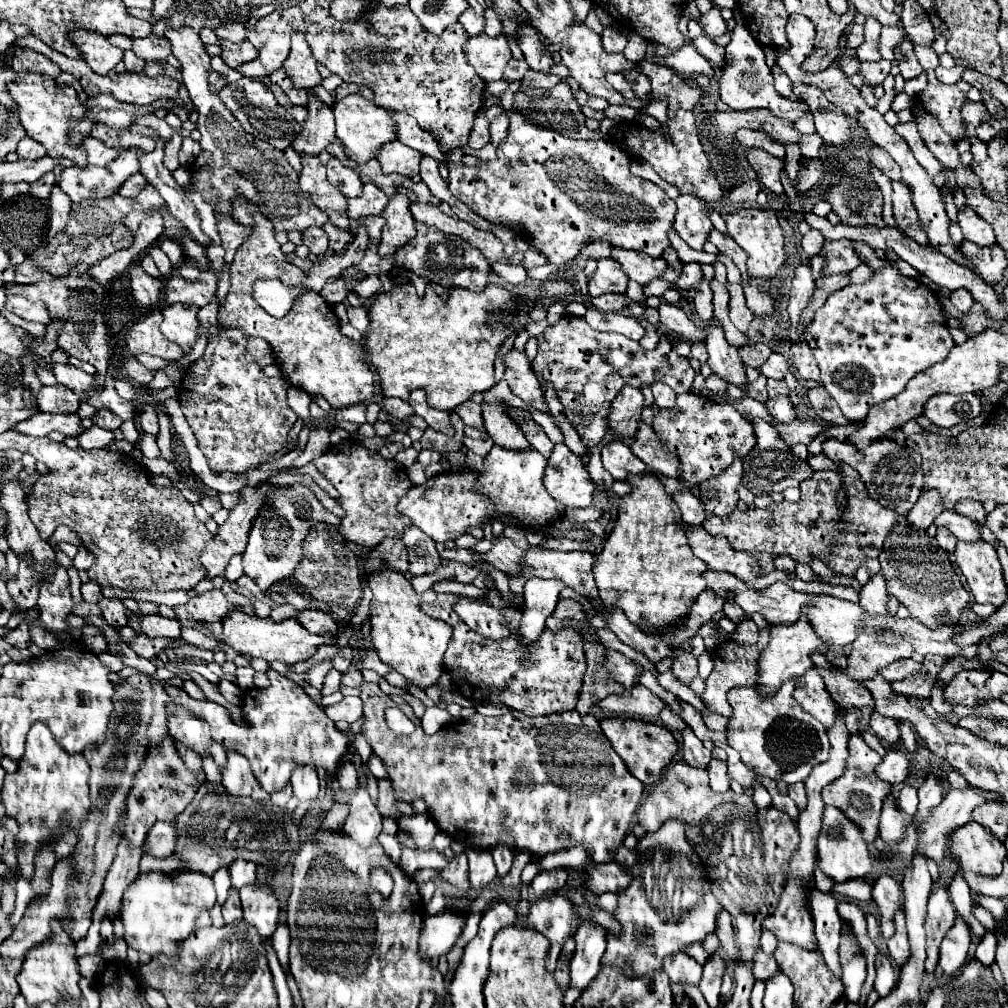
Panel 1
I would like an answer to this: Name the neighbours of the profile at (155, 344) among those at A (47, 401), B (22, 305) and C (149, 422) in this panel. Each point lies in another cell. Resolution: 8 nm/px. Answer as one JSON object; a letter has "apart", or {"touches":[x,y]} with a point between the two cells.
{"A":"apart","B":"apart","C":"apart"}

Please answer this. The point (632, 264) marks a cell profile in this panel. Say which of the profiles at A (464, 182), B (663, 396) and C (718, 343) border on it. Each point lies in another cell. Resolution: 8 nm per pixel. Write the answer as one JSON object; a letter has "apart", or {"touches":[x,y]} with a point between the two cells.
{"A":{"touches":[637,250]},"B":"apart","C":"apart"}

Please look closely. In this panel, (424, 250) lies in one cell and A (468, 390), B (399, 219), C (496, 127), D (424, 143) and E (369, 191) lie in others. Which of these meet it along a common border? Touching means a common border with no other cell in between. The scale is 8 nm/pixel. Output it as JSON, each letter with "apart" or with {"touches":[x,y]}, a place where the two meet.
{"A":{"touches":[467,288]},"B":{"touches":[400,246]},"C":"apart","D":"apart","E":{"touches":[371,215]}}

